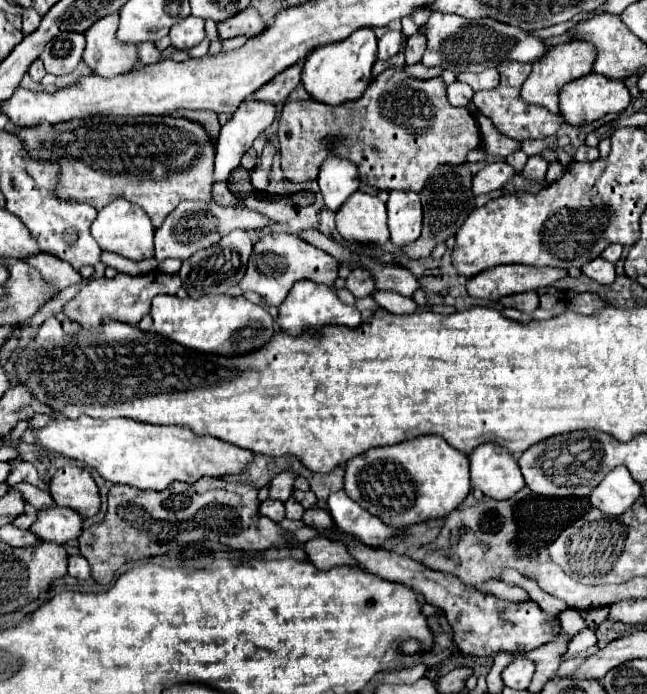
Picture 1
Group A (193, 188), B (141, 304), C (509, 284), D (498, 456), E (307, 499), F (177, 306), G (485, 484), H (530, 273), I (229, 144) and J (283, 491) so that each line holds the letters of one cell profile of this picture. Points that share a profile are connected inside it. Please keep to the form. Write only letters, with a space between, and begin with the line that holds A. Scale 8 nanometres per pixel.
A
B
C H
D G
E
F
I
J

